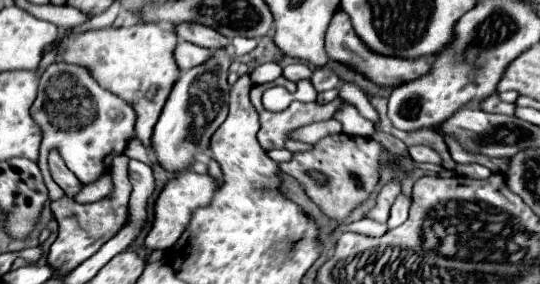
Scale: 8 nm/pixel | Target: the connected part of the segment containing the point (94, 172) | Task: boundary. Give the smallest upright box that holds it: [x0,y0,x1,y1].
[32,61,136,201]

